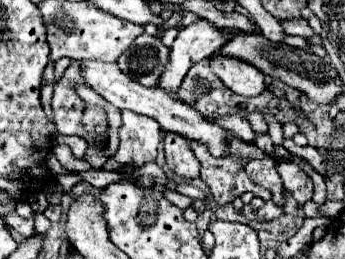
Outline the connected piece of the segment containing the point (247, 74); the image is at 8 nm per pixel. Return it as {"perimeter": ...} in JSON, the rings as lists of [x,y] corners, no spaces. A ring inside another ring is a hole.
{"perimeter":[[[213,55],[211,67],[215,75],[237,95],[245,97],[257,97],[263,93],[265,83],[263,83],[263,73],[249,63],[243,63],[239,59],[223,57],[223,55]]]}

